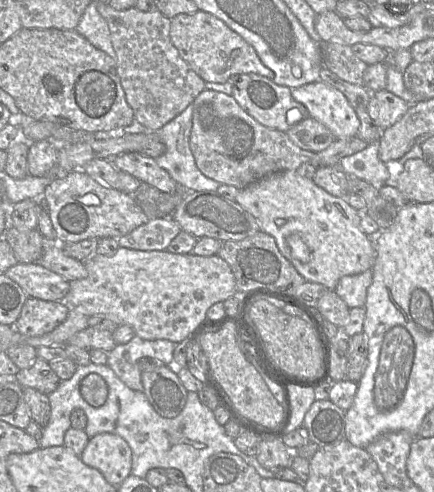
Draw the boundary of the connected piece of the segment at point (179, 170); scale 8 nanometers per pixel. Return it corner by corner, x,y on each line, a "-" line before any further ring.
192,104
155,132
165,145
165,152
155,158
180,189
187,191
217,191
221,183
206,177
197,167
190,148

